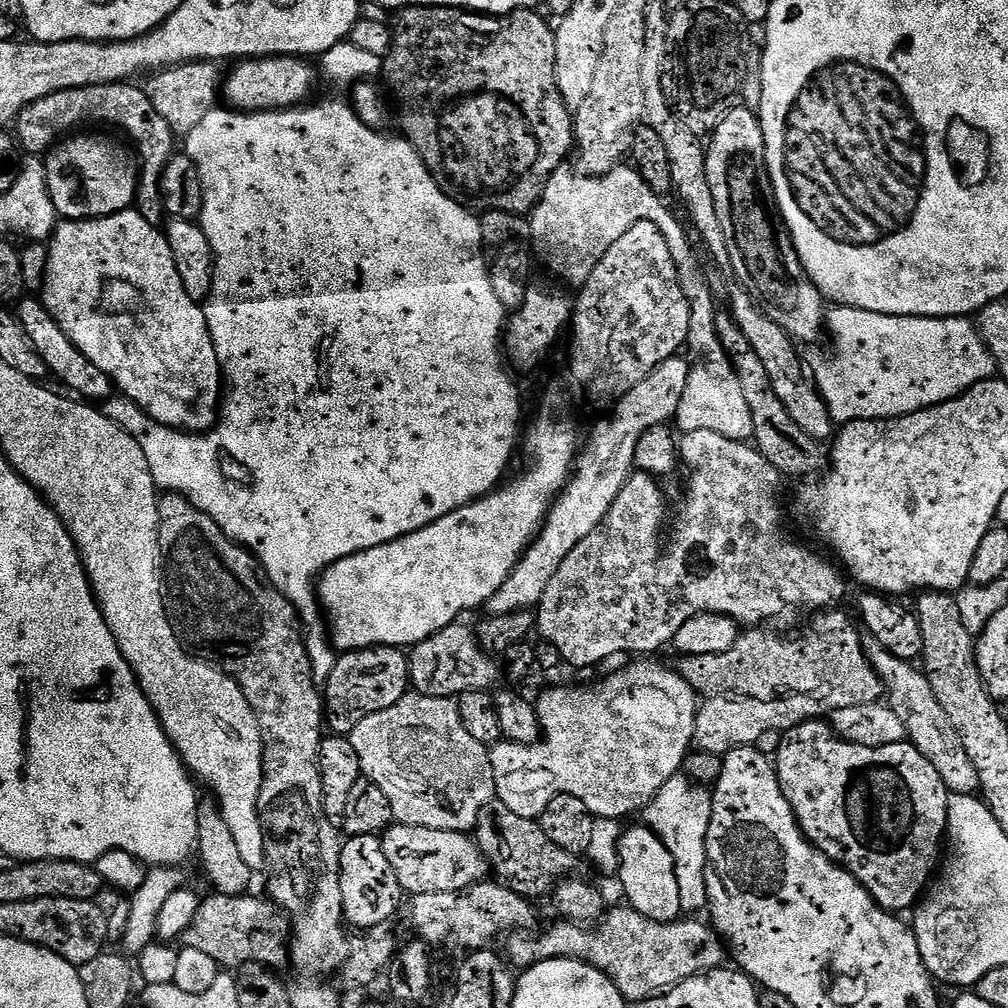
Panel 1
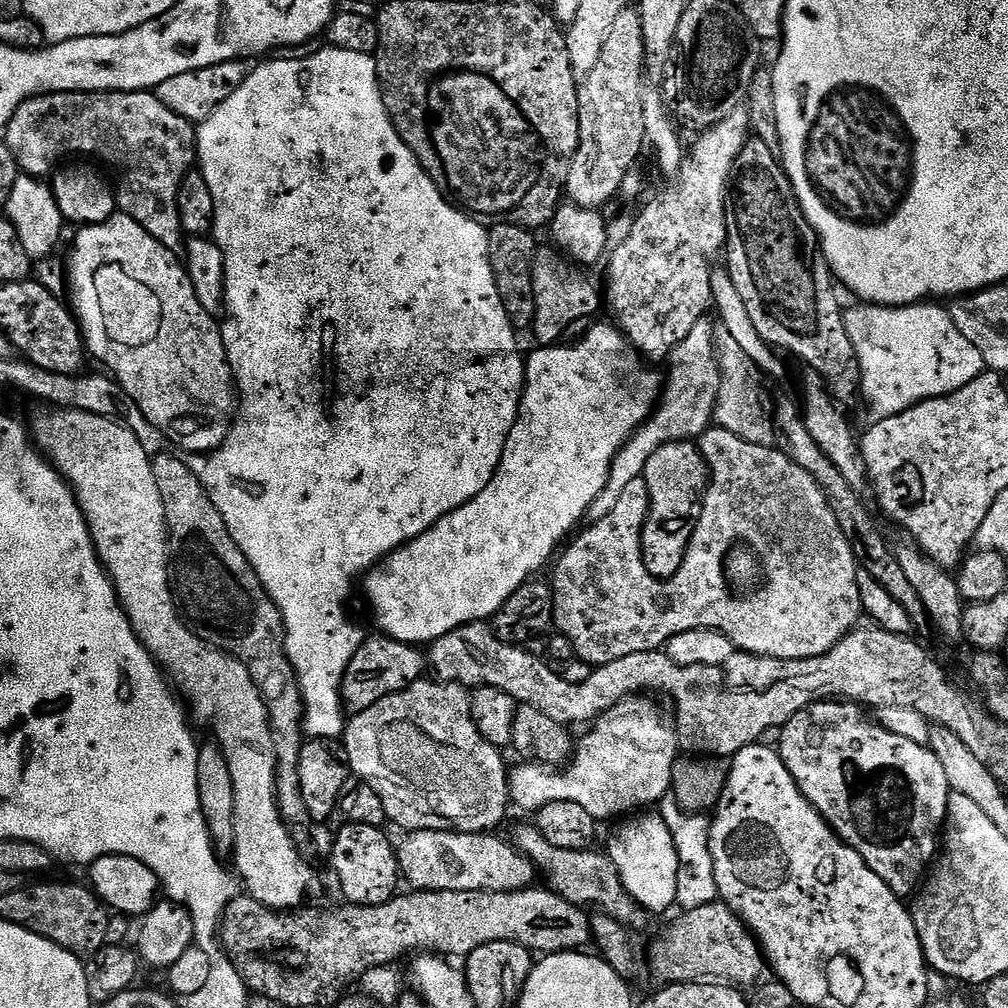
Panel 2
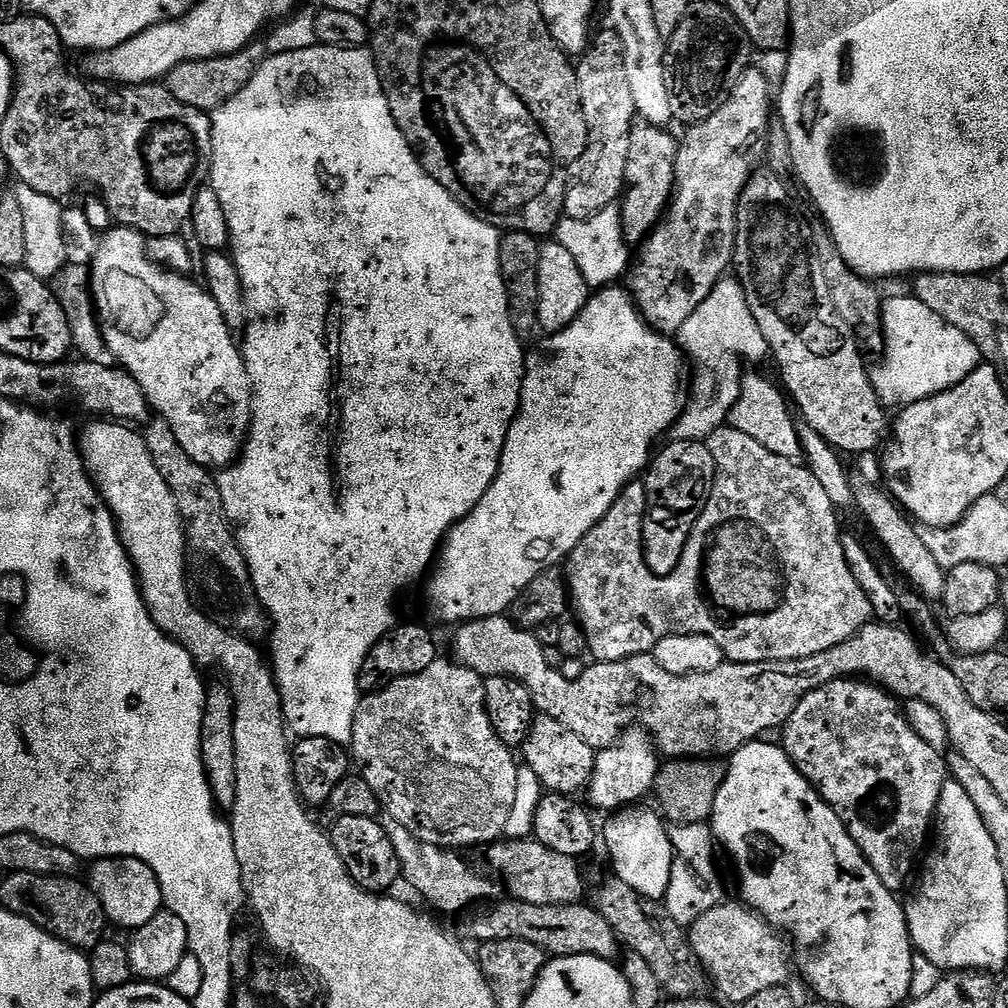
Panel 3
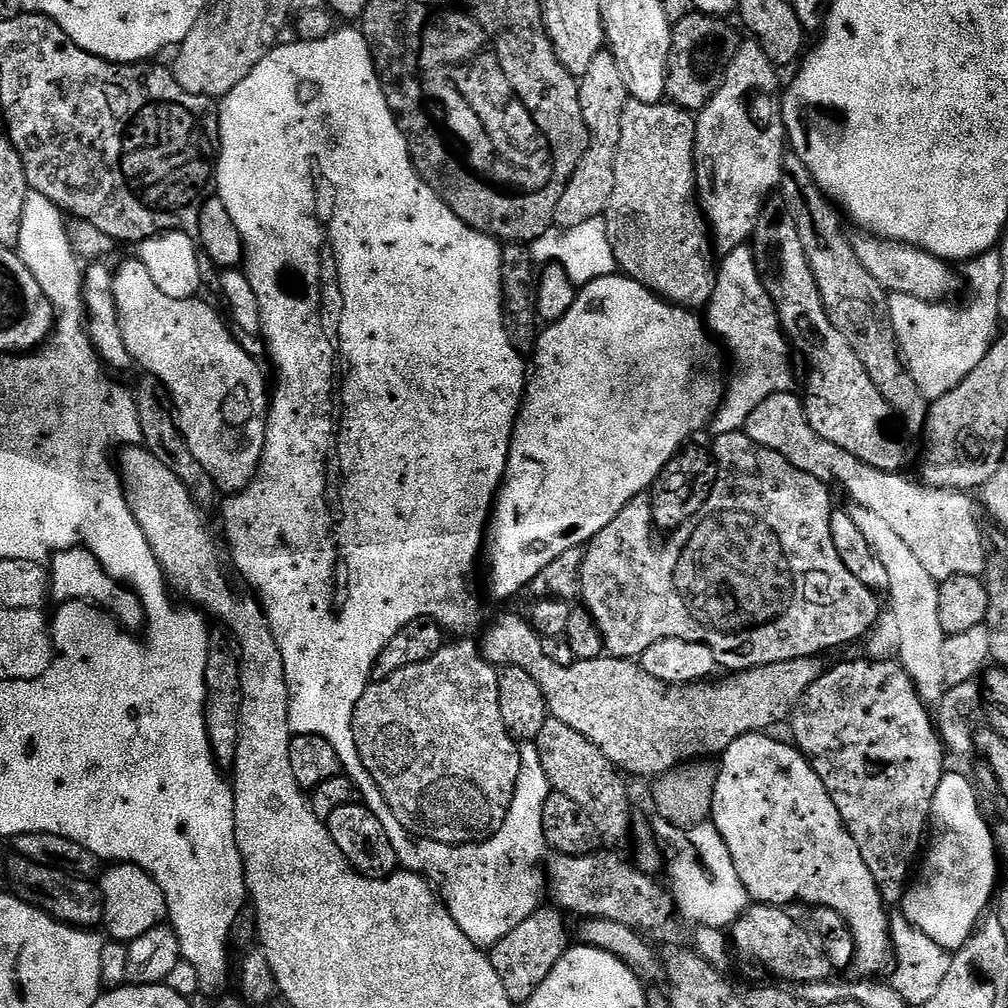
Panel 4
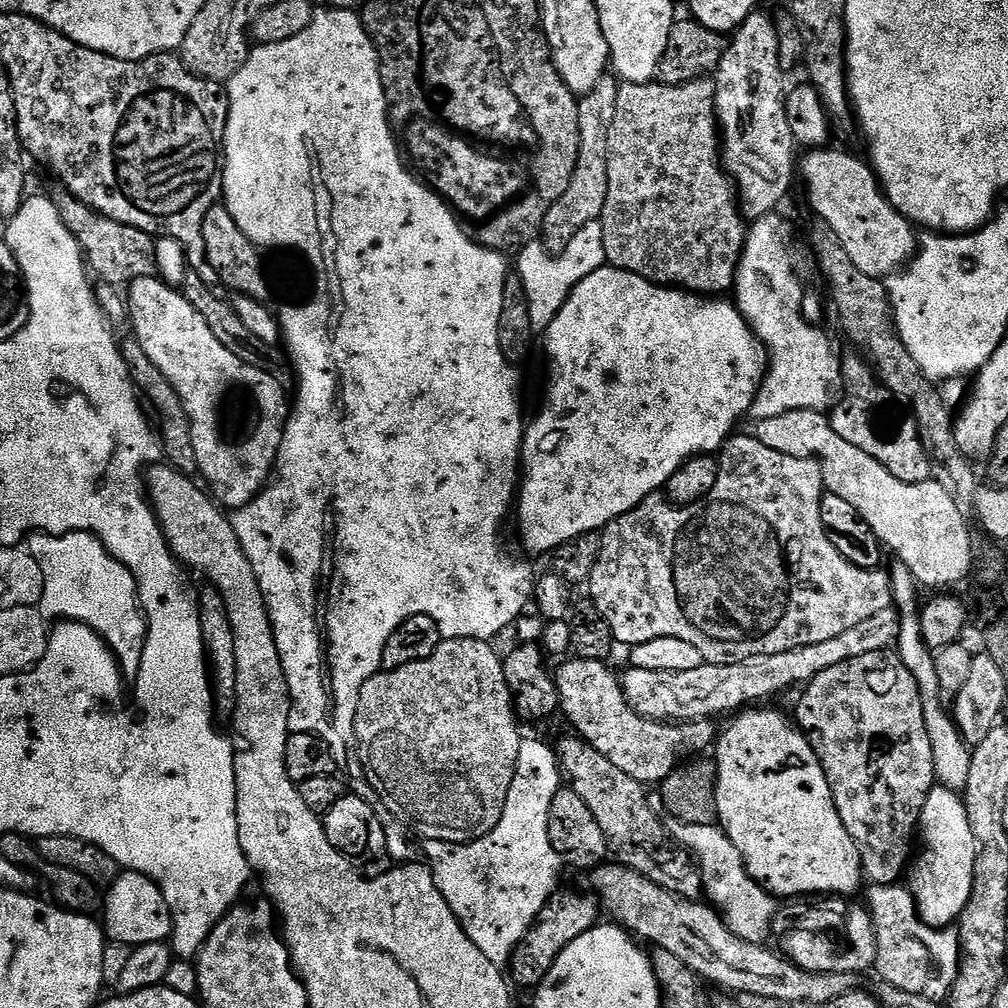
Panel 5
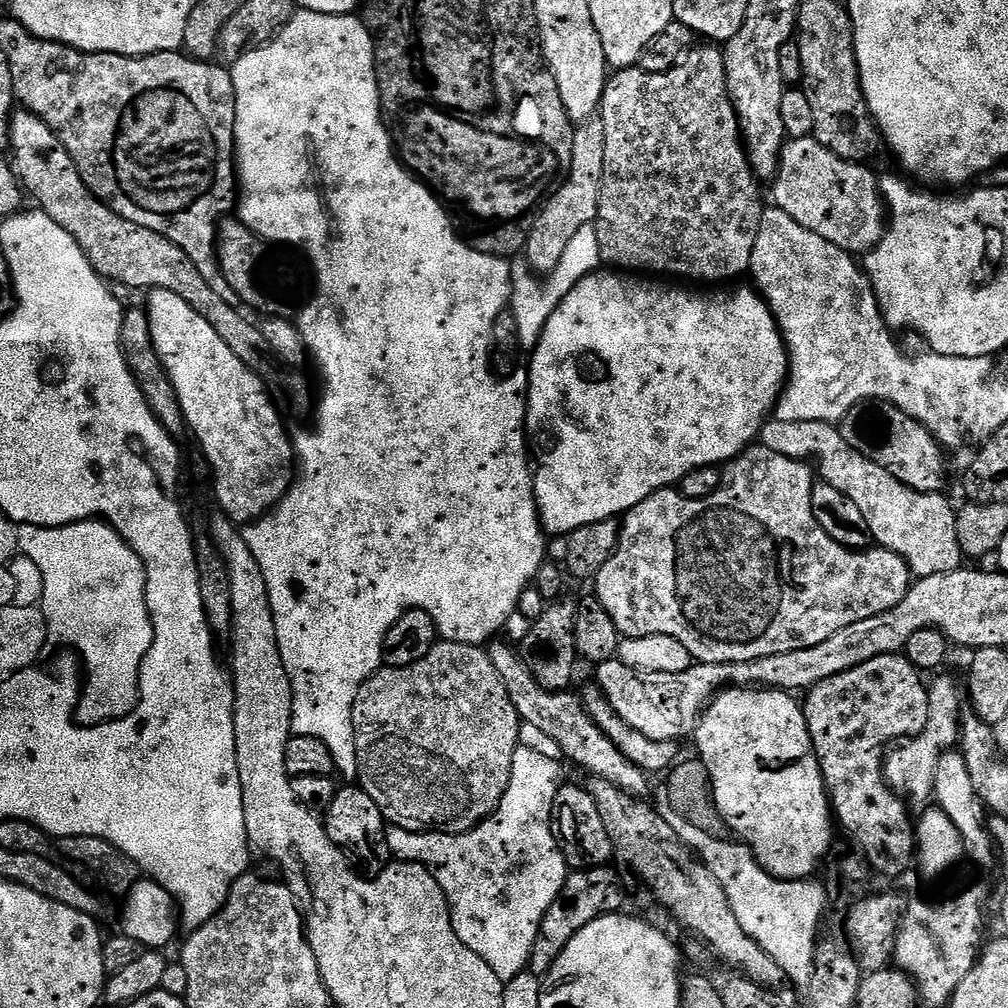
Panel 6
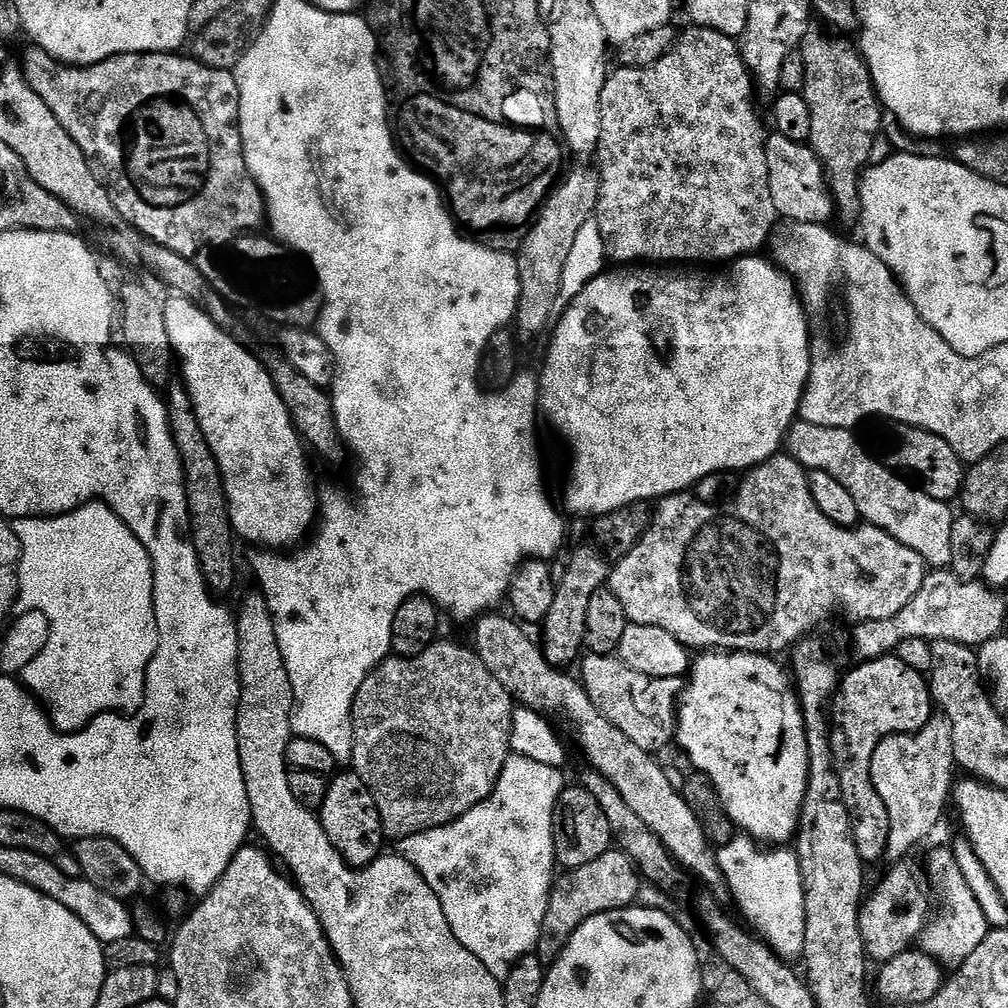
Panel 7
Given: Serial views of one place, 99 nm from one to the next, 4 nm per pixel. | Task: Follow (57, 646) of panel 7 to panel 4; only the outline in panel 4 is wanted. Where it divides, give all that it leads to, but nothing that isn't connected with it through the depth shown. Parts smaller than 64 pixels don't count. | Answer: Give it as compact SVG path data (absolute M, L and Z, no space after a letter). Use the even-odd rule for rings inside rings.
M81 546L71 548L65 552L57 552L50 560L50 596L56 602L83 602L94 604L98 608L103 608L105 612L111 614L125 629L143 629L146 621L144 618L144 607L140 605L140 599L131 588L115 580L90 554L88 549Z

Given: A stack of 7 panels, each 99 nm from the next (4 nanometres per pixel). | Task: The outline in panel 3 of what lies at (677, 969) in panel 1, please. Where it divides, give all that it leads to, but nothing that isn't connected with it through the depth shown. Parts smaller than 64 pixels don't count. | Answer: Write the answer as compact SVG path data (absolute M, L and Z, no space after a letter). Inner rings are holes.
M722 902L714 906L714 910L706 910L706 914L702 914L702 918L695 920L691 928L687 929L687 933L690 946L700 960L700 966L704 969L705 977L710 981L711 987L713 984L730 1003L743 1006L761 990L785 987L789 983L788 975L792 972L792 960L788 957L789 941L785 933L769 924L763 916L752 911L747 904L735 903Z

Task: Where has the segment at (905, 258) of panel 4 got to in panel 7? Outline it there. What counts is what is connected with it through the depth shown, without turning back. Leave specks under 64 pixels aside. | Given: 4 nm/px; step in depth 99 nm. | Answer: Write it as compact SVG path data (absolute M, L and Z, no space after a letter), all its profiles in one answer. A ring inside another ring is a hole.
M772 134L767 137L764 149L770 178L770 198L774 198L777 213L788 222L827 225L828 219L834 216L832 193L828 190L824 167L812 153L811 147L807 143L790 142L790 138Z

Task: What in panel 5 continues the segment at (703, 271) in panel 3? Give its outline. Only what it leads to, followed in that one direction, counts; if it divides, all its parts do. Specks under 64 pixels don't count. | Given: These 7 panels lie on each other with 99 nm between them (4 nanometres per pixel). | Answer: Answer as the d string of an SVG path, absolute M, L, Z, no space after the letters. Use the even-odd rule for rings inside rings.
M764 10L750 13L740 27L731 33L730 43L714 73L716 82L716 123L720 130L722 163L732 183L736 185L741 212L749 221L771 216L788 196L792 188L792 176L798 172L798 145L792 136L786 103L786 74L780 69L780 51L776 21Z

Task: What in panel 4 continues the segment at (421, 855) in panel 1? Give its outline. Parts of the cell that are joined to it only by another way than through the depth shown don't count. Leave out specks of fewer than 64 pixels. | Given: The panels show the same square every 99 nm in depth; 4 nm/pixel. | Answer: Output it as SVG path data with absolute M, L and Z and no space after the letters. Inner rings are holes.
M597 850L585 856L553 855L552 861L546 864L546 892L552 895L551 903L565 913L573 912L576 918L610 918L610 922L622 922L622 926L630 926L641 934L660 932L674 917L674 901L672 893L664 888L649 873L640 871L635 863L615 856L615 851Z

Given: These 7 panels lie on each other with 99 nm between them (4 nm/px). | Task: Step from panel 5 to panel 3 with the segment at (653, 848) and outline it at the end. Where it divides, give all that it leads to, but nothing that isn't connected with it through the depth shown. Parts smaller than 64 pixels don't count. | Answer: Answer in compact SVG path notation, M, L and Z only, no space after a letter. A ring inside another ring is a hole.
M543 714L537 715L532 722L532 729L526 738L522 755L523 763L540 779L541 785L549 793L575 797L576 792L583 793L592 781L596 765L597 749L592 748L574 730L566 730L562 722L554 722L554 718Z

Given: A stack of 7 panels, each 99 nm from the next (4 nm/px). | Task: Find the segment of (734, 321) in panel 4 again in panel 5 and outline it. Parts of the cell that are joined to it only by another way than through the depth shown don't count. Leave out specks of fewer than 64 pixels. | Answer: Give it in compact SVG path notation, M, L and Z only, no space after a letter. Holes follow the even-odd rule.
M780 214L751 221L742 258L738 262L735 292L736 309L744 316L744 321L768 352L768 372L752 403L751 419L759 422L766 418L778 418L778 414L790 414L794 410L827 413L842 396L840 387L844 384L844 376L840 373L840 356L836 353L835 346L828 341L827 334L808 324L807 318L800 313L800 307L804 304L804 284L796 269L796 240L792 237L791 226Z

